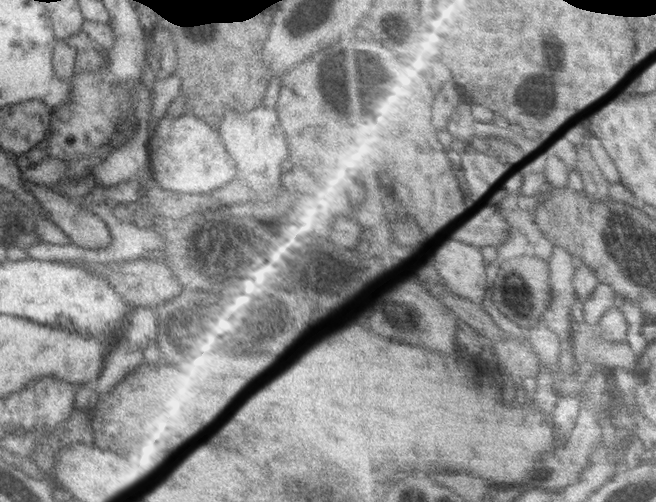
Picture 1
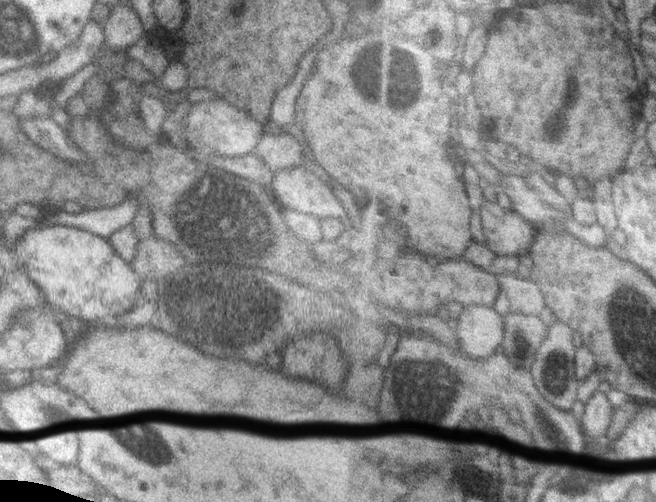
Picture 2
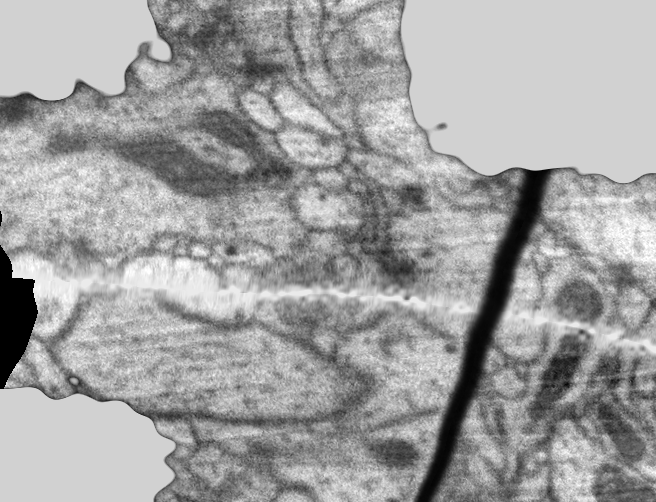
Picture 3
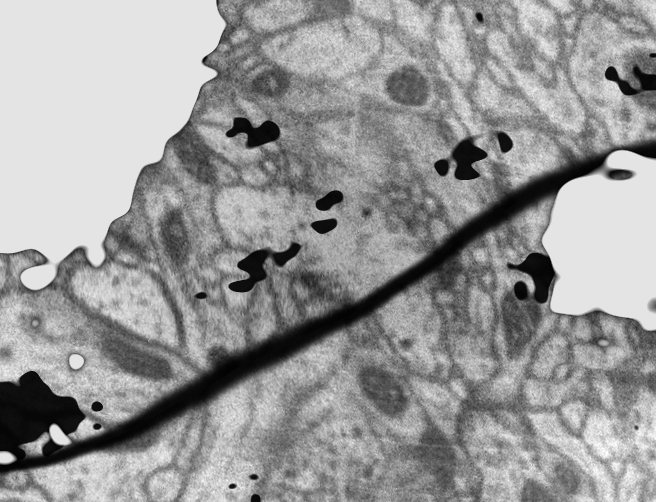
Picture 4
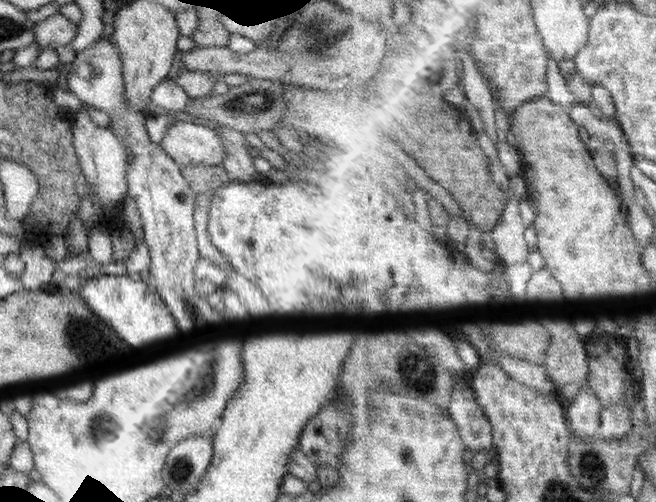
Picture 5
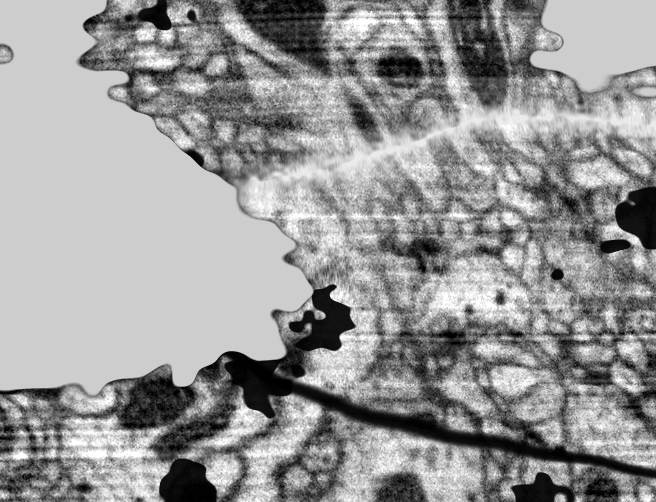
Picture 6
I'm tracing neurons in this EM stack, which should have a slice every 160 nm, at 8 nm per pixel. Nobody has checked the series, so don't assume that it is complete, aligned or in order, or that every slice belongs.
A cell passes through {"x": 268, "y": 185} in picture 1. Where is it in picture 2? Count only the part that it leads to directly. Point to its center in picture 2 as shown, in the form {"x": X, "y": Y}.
{"x": 282, "y": 113}

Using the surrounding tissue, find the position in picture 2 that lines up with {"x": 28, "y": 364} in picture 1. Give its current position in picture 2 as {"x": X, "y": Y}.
{"x": 22, "y": 320}

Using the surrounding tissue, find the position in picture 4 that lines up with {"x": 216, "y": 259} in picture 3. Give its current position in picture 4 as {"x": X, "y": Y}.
{"x": 158, "y": 269}

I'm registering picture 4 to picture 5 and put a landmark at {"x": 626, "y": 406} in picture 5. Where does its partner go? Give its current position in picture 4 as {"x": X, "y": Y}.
{"x": 608, "y": 435}

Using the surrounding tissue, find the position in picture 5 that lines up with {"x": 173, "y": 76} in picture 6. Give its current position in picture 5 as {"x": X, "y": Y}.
{"x": 195, "y": 81}

